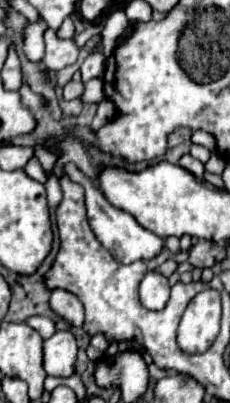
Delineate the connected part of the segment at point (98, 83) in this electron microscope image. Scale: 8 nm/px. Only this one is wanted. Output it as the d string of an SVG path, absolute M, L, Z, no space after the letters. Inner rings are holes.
M96 78L96 80L88 80L88 82L82 82L84 84L84 92L80 96L82 102L102 102L104 100L104 92L102 92L102 80Z

